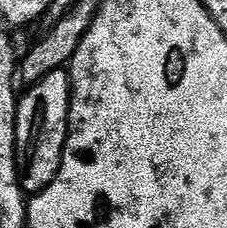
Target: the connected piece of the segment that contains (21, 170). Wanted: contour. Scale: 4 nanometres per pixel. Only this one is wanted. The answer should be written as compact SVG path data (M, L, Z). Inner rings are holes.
M65 70L48 73L48 77L33 84L27 91L30 92L18 100L16 165L22 190L27 196L33 197L51 183L62 164L70 112L69 74Z

